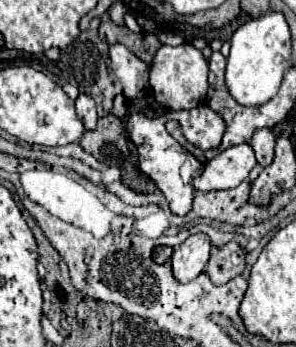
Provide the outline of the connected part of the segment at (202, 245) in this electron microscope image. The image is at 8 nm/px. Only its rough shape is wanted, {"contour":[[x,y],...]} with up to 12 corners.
{"contour":[[189,235],[173,249],[173,275],[181,283],[207,267],[209,235]]}

